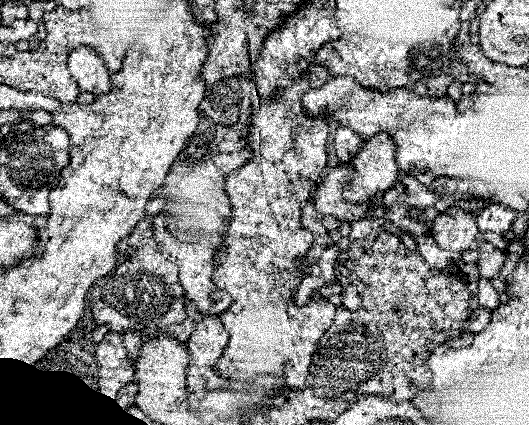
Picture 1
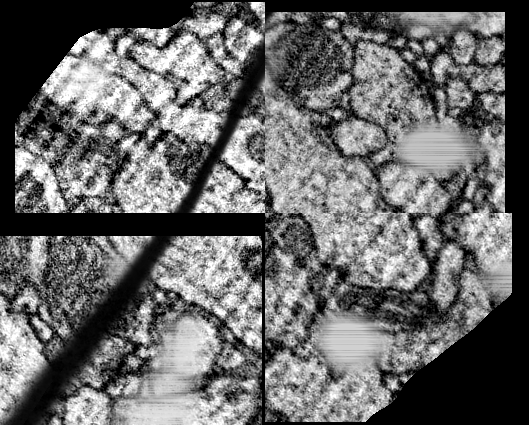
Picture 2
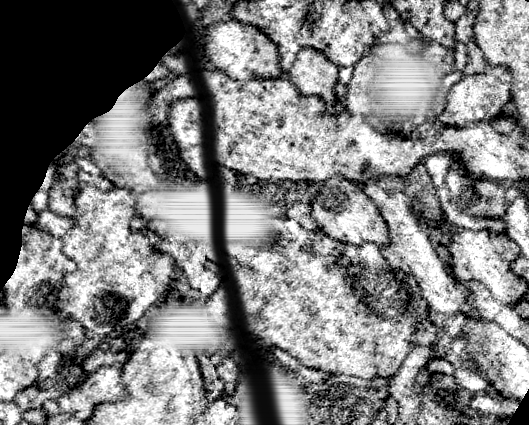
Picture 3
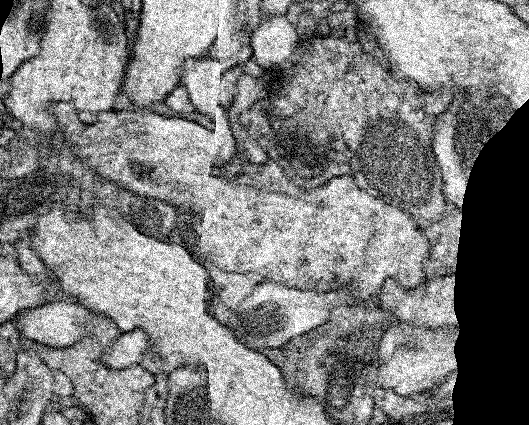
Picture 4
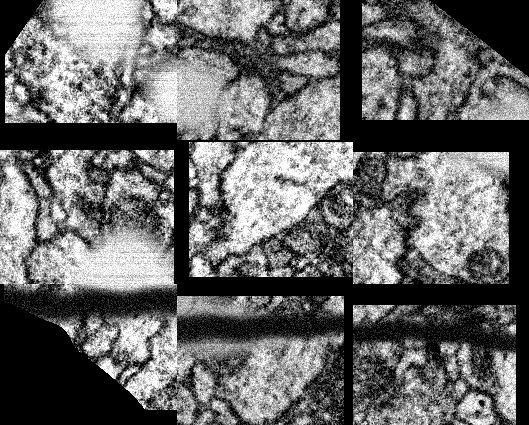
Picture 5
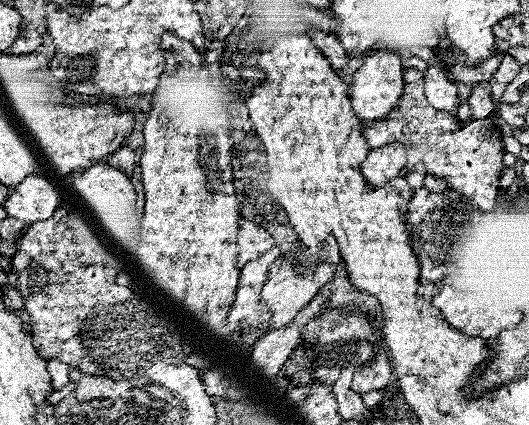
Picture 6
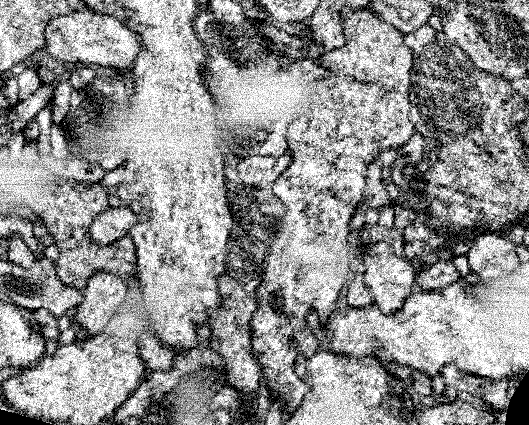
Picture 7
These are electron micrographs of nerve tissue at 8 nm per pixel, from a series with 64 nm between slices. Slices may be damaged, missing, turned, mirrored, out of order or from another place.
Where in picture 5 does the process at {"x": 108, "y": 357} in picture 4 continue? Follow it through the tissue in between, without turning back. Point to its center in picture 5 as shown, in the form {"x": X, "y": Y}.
{"x": 212, "y": 152}

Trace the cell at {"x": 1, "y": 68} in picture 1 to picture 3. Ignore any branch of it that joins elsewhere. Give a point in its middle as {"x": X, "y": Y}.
{"x": 342, "y": 26}

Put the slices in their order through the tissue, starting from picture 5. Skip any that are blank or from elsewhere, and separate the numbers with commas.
5, 3, 2, 6, 4, 7, 1

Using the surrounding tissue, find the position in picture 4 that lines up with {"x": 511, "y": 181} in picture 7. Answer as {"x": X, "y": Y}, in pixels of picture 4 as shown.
{"x": 351, "y": 66}

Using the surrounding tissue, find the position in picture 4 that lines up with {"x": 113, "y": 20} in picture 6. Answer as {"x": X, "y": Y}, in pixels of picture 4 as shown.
{"x": 53, "y": 52}

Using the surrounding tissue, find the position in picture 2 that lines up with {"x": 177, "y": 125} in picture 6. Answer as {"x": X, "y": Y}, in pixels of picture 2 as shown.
{"x": 271, "y": 309}

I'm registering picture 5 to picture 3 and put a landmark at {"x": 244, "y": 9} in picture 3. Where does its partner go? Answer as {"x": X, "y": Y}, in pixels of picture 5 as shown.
{"x": 228, "y": 60}

